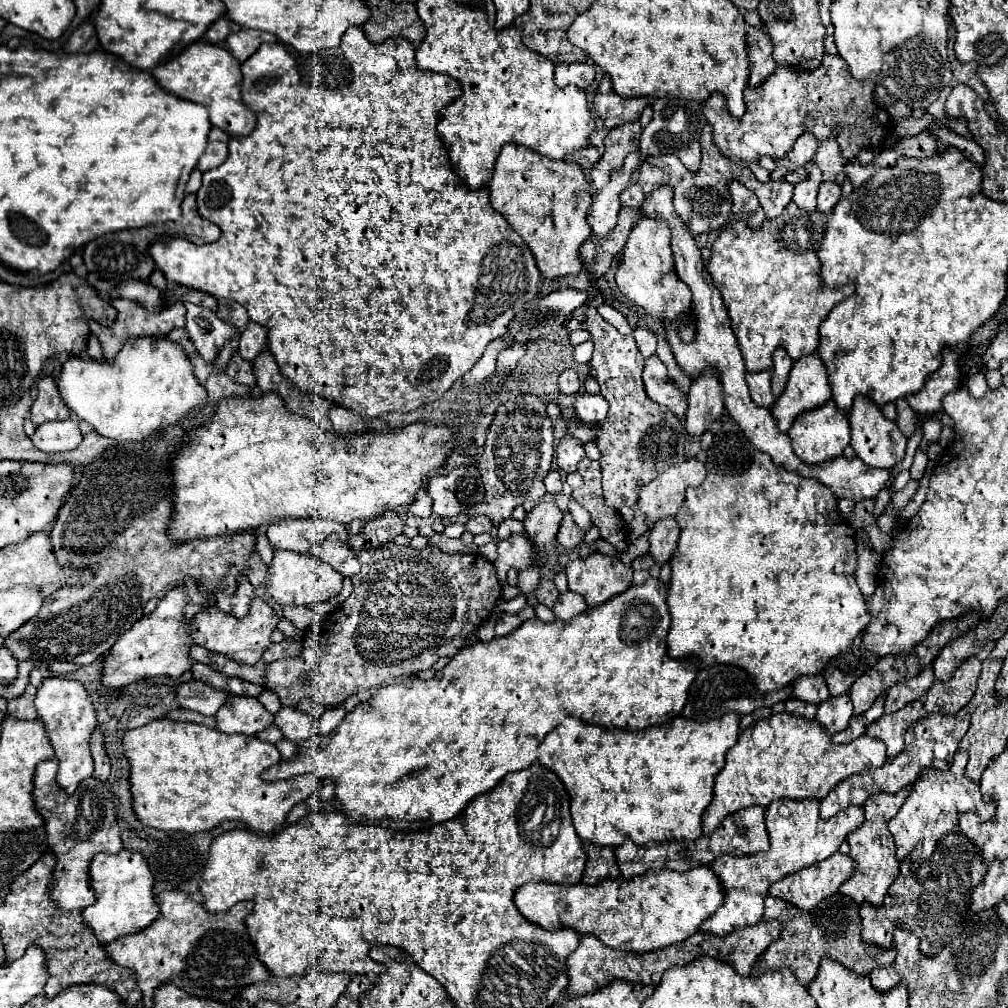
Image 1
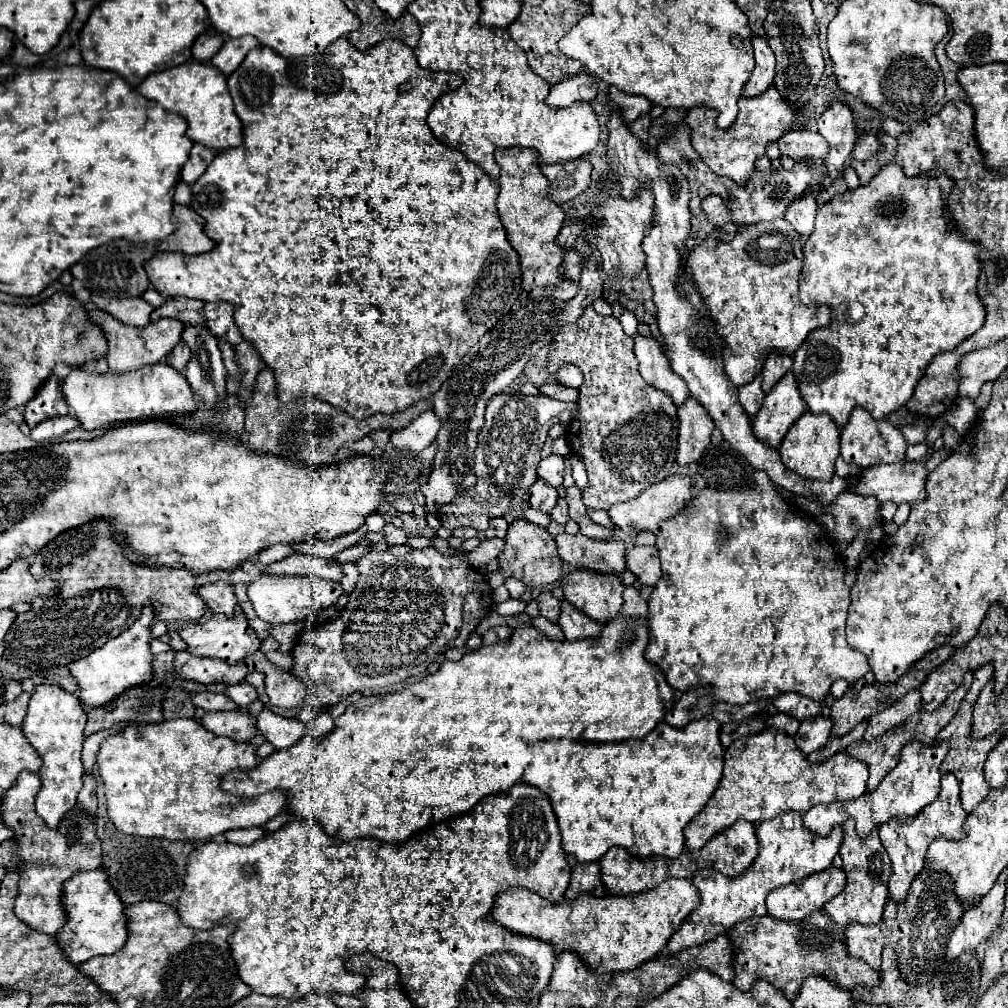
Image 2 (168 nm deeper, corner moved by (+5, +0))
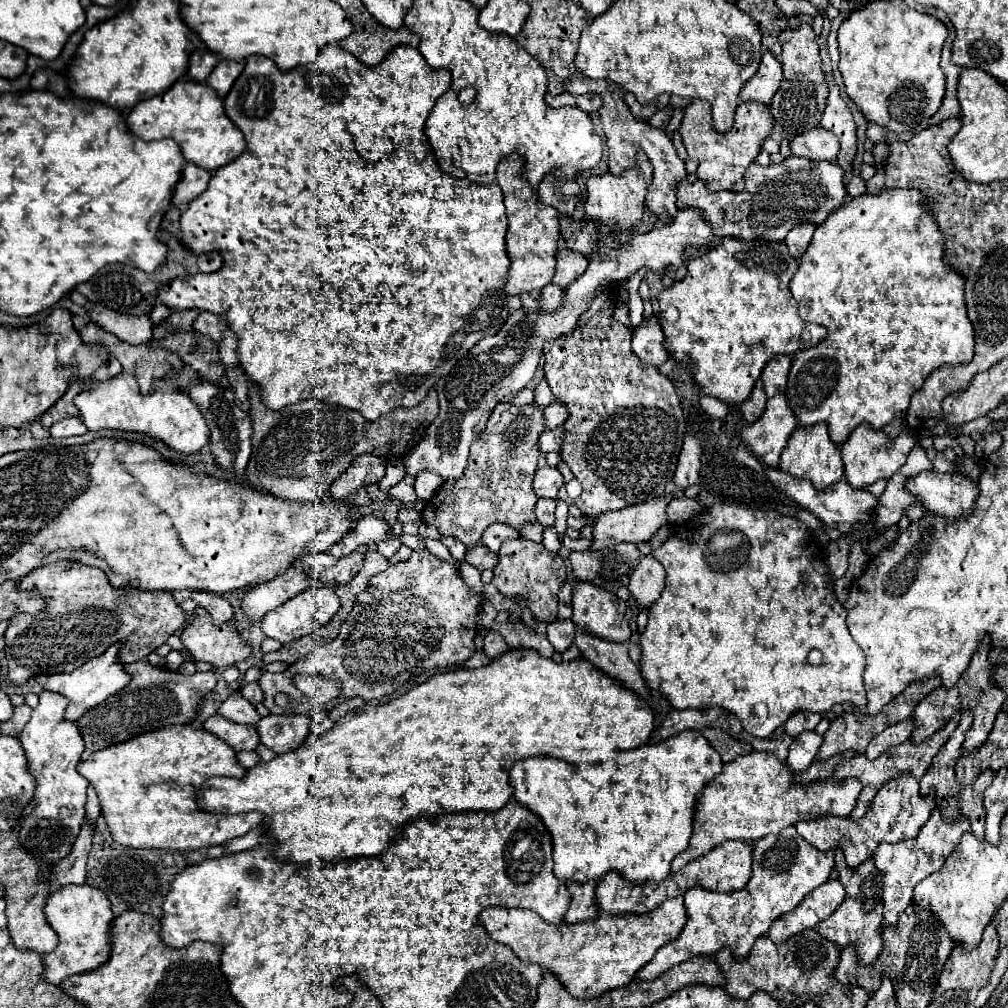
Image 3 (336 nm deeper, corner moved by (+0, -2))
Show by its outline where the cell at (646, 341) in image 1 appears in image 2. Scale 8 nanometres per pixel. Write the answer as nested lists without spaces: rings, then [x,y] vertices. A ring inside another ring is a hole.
[[[622,312],[622,316],[620,316],[620,322],[622,322],[622,326],[624,326],[624,332],[626,332],[628,336],[634,336],[634,334],[636,334],[638,320],[636,320],[636,316],[634,316],[632,312]]]

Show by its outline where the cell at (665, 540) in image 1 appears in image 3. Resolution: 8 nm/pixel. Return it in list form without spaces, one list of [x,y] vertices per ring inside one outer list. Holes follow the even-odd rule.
[[[641,556],[639,566],[635,568],[629,590],[637,598],[639,608],[653,604],[665,586],[665,568],[653,556]]]

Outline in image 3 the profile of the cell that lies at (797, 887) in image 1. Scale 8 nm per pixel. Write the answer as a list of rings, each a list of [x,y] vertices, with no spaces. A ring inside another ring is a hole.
[[[827,880],[821,884],[821,888],[815,888],[805,896],[793,912],[777,918],[769,928],[769,938],[777,942],[785,942],[789,936],[795,936],[803,932],[805,928],[813,928],[827,916],[835,912],[835,908],[845,900],[845,888],[839,884],[839,880]]]

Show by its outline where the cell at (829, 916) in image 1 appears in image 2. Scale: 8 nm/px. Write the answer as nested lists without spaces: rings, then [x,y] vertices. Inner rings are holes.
[[[822,910],[810,914],[800,922],[786,922],[786,924],[788,928],[784,928],[784,922],[774,922],[770,916],[762,916],[742,922],[728,932],[734,952],[732,984],[738,990],[748,992],[756,980],[766,980],[774,984],[792,1002],[798,996],[802,982],[812,974],[820,974],[830,982],[834,980],[838,988],[848,992],[852,992],[856,986],[872,988],[876,986],[876,982],[880,982],[878,972],[874,972],[860,958],[848,956],[844,946],[844,930],[830,918],[826,918]],[[786,934],[790,934],[792,938],[786,938]]]

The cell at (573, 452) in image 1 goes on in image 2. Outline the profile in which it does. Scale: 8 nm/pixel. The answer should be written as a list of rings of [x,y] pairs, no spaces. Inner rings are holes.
[[[548,456],[546,460],[540,460],[536,466],[538,480],[542,480],[550,486],[560,486],[562,474],[564,474],[564,458],[562,456]]]

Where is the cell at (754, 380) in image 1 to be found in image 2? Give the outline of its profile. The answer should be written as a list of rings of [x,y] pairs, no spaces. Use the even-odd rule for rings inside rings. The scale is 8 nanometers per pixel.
[[[756,376],[750,384],[740,386],[740,390],[738,390],[738,402],[742,404],[742,408],[746,410],[748,416],[754,416],[760,410],[762,400],[764,400],[764,392],[760,388],[760,376]]]

